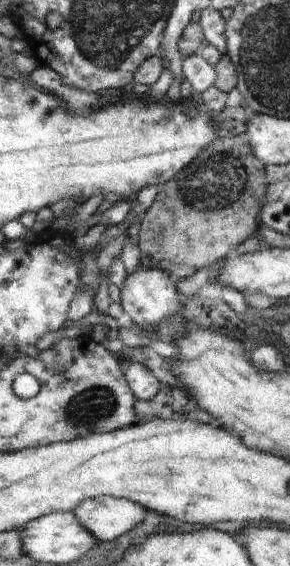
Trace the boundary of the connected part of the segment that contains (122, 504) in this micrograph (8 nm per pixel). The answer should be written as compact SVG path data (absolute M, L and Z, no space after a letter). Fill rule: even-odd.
M109 496L87 499L72 513L100 543L107 543L133 530L147 510L132 500Z

